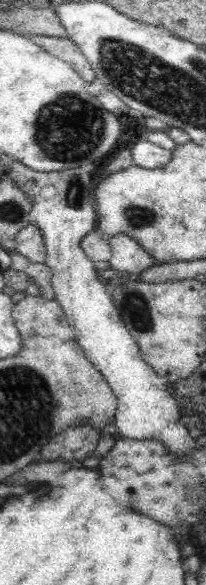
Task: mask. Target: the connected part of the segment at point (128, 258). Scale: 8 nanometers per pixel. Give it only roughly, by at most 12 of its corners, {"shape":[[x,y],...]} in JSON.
{"shape":[[125,234],[106,239],[109,268],[119,275],[153,266],[150,255]]}

